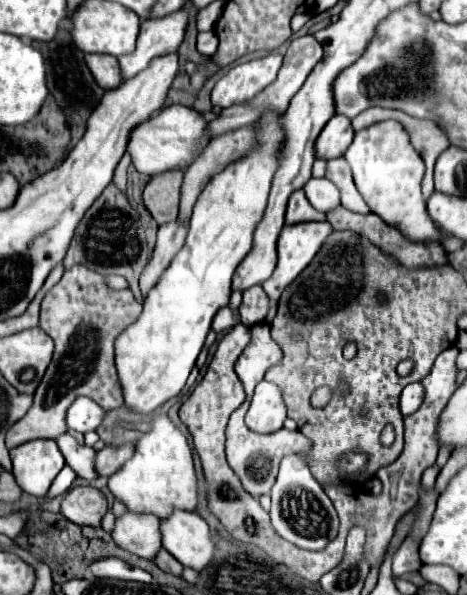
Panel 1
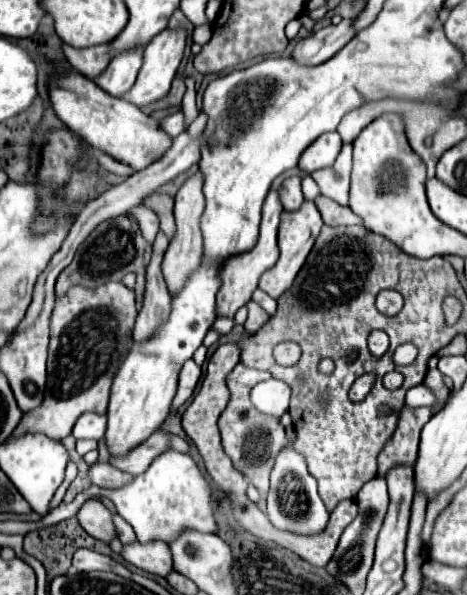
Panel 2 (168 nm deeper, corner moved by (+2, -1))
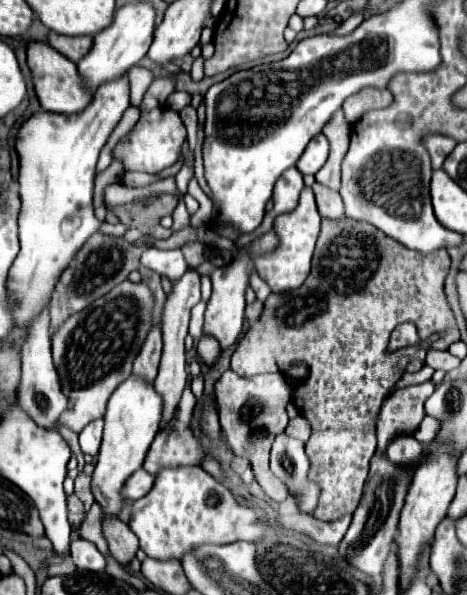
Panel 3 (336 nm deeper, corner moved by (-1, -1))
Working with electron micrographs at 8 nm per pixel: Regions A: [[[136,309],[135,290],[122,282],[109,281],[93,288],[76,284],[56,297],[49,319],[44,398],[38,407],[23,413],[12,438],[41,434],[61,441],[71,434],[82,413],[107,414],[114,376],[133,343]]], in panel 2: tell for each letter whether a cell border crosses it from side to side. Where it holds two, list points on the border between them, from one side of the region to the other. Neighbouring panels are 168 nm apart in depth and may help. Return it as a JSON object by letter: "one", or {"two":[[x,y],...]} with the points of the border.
{"A":"one"}

